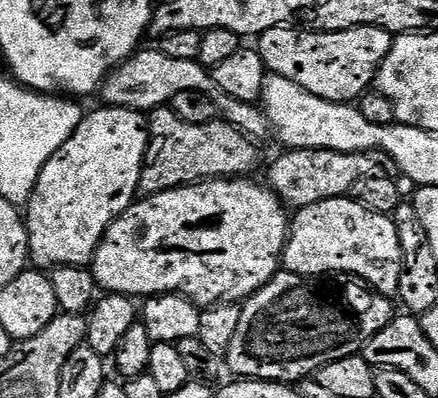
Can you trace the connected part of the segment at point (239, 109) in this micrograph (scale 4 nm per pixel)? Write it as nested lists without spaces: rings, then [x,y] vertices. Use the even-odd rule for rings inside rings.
[[[137,50],[124,63],[113,68],[110,75],[98,89],[103,103],[110,108],[133,108],[135,112],[147,114],[154,108],[171,105],[174,94],[182,94],[182,90],[194,90],[210,97],[216,104],[217,113],[228,123],[242,129],[253,141],[261,142],[270,136],[268,115],[259,103],[247,104],[238,102],[238,98],[230,98],[212,80],[212,74],[199,60],[186,58],[170,58],[170,54],[162,54],[159,50],[144,52]]]

